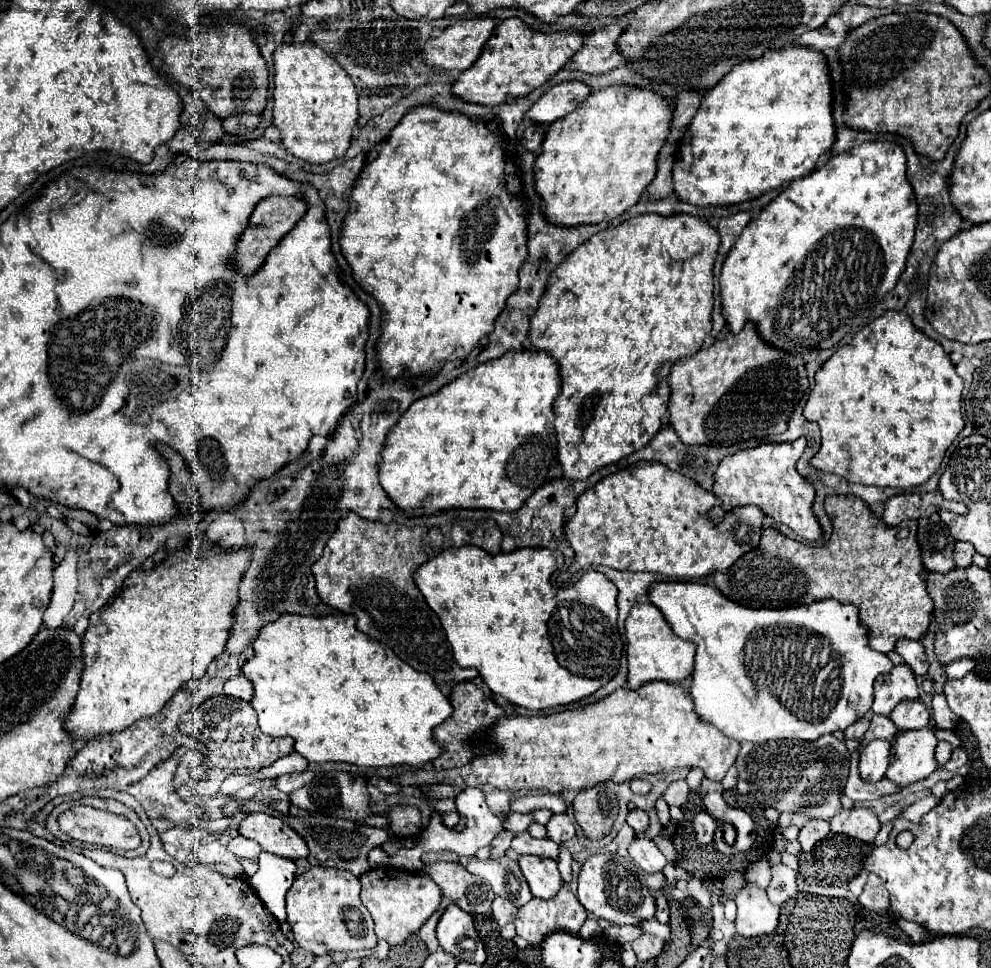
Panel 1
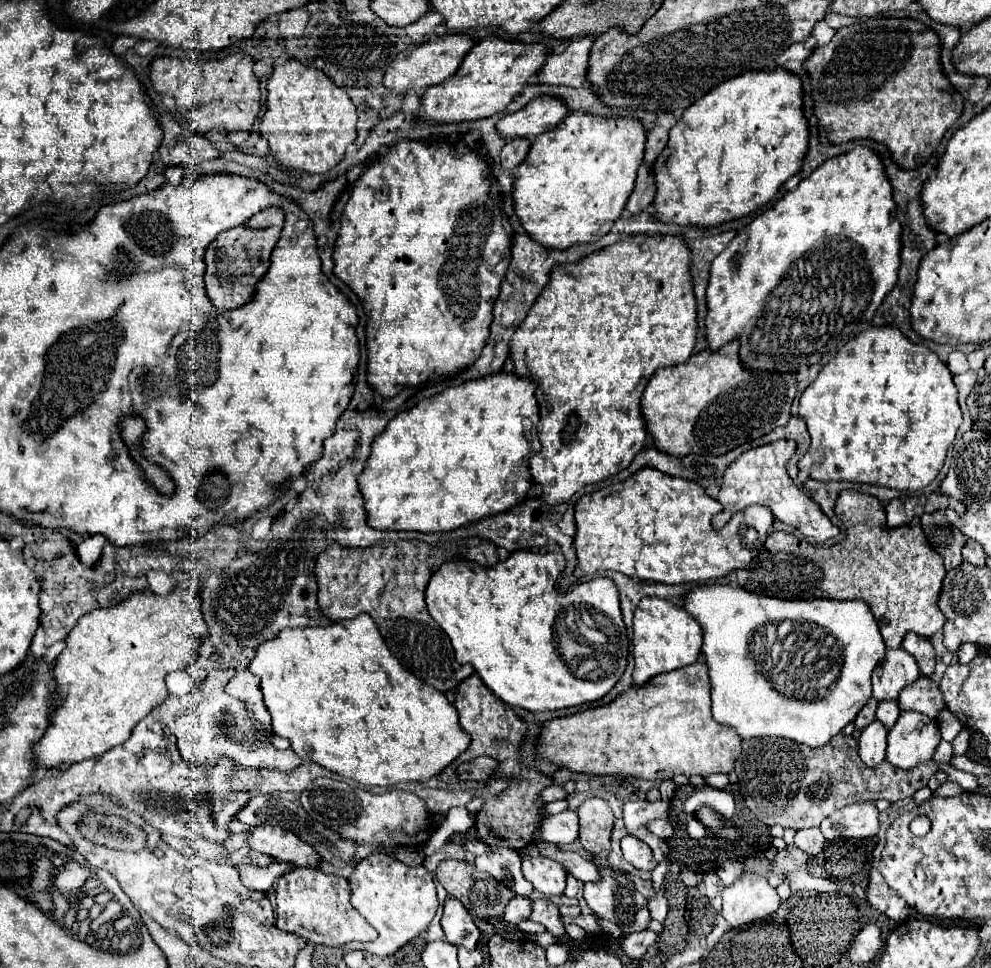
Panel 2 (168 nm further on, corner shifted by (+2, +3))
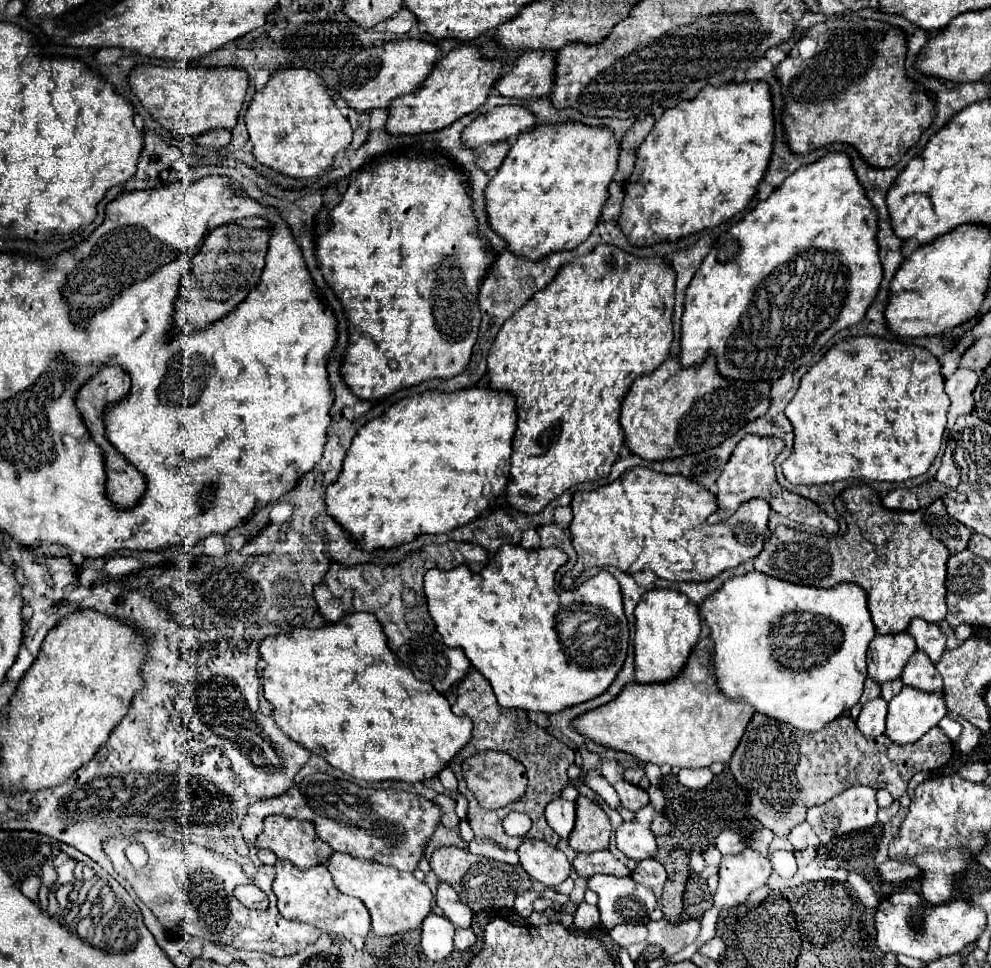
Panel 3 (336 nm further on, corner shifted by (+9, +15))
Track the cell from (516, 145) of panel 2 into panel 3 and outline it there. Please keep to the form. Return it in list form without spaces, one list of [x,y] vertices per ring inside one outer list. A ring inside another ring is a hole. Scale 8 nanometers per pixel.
[[[505,142],[503,144],[489,144],[489,146],[481,148],[481,152],[477,154],[477,160],[475,160],[477,168],[481,168],[485,174],[493,174],[501,166],[501,162],[505,160],[507,150],[509,150],[509,146]]]

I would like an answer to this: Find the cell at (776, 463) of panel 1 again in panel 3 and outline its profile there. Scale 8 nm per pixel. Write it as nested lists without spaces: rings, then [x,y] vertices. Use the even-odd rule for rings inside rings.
[[[745,436],[735,452],[731,454],[729,462],[725,464],[721,476],[717,478],[716,485],[719,488],[719,492],[716,494],[717,498],[717,512],[713,512],[709,516],[709,524],[719,524],[723,520],[727,520],[729,516],[735,514],[735,510],[739,508],[741,502],[745,500],[751,500],[751,498],[763,498],[767,500],[767,504],[781,516],[787,516],[789,520],[793,522],[799,522],[799,524],[805,524],[805,526],[811,526],[811,528],[819,528],[827,534],[837,534],[839,532],[839,524],[829,518],[815,502],[807,500],[807,498],[801,498],[797,494],[791,494],[787,492],[785,488],[781,488],[781,484],[777,482],[775,478],[775,466],[773,466],[773,460],[775,456],[783,450],[783,442],[777,438],[777,436]]]

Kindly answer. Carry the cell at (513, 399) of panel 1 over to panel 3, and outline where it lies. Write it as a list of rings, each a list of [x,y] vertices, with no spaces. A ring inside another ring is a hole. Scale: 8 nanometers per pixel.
[[[475,386],[451,394],[423,392],[403,398],[355,434],[341,474],[325,490],[327,514],[349,534],[357,548],[369,554],[413,542],[421,534],[451,532],[491,510],[501,498],[509,480],[513,434],[515,400],[511,394]]]

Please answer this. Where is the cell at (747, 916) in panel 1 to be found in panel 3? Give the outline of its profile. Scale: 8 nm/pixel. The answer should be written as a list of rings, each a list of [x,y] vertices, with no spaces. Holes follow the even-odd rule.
[[[745,848],[741,854],[727,854],[721,858],[719,888],[715,892],[715,908],[745,904],[749,894],[765,886],[771,874],[771,864],[759,852]]]

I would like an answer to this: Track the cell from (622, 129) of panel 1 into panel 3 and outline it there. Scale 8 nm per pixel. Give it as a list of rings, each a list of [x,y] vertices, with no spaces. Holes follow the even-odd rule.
[[[575,122],[533,128],[519,136],[485,188],[485,212],[491,230],[507,242],[507,248],[515,256],[531,262],[539,262],[553,252],[577,248],[599,222],[603,202],[609,196],[607,186],[617,168],[617,156],[619,142],[609,128],[589,128]]]

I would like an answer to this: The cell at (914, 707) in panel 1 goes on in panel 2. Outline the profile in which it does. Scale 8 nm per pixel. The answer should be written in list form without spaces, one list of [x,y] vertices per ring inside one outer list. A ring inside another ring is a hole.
[[[920,676],[910,688],[904,688],[900,692],[898,706],[904,712],[912,710],[912,712],[920,712],[928,718],[934,718],[934,716],[938,716],[940,708],[946,704],[944,704],[944,698],[938,690],[938,684],[934,684],[926,676]]]

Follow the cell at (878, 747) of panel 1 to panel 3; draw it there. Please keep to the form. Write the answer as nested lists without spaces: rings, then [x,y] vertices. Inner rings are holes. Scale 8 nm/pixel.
[[[873,698],[867,702],[857,718],[857,726],[865,736],[879,736],[885,732],[887,702],[883,698]]]

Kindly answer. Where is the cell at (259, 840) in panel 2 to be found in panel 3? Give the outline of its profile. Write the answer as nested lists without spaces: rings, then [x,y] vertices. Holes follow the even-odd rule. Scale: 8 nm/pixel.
[[[267,816],[265,830],[257,838],[255,846],[263,848],[263,850],[271,850],[279,860],[289,860],[291,864],[295,864],[297,868],[303,868],[303,870],[325,864],[333,852],[333,848],[329,844],[319,840],[319,836],[315,834],[315,826],[311,822],[299,822],[299,820],[287,818],[287,816]]]

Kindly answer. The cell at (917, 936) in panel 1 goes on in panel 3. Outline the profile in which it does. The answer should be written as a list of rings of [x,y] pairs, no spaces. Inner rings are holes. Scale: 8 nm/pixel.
[[[887,860],[881,868],[879,868],[881,876],[889,882],[905,882],[915,878],[921,870],[917,868],[917,864],[911,862],[899,862],[899,860]]]

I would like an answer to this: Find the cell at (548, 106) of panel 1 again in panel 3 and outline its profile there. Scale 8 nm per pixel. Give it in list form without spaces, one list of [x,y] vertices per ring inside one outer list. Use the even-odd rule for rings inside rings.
[[[497,106],[479,114],[463,130],[461,146],[477,150],[483,144],[505,142],[529,132],[533,124],[535,120],[531,120],[531,112],[527,112],[523,106]]]

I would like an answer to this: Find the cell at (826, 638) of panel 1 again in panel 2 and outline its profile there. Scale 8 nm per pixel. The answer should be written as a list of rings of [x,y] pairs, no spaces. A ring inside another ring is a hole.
[[[714,584],[714,586],[694,586],[682,600],[682,608],[698,620],[702,632],[704,632],[704,642],[702,642],[702,654],[708,666],[708,676],[710,676],[710,688],[712,688],[712,718],[722,724],[730,726],[736,730],[736,734],[742,740],[748,738],[762,738],[762,736],[778,736],[778,738],[790,738],[794,742],[818,748],[824,746],[832,736],[836,736],[846,724],[850,724],[860,708],[868,702],[872,696],[872,672],[884,660],[886,656],[886,644],[880,638],[880,630],[876,626],[876,620],[864,600],[828,600],[828,598],[814,598],[814,600],[778,600],[778,598],[768,598],[768,596],[758,596],[752,592],[746,592],[738,586],[728,586],[728,584]]]

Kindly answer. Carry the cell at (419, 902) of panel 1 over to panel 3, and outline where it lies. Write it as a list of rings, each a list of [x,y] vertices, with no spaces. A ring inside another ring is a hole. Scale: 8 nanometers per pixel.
[[[335,852],[327,860],[327,870],[333,876],[335,886],[349,896],[359,898],[373,920],[373,932],[377,936],[393,936],[421,926],[421,920],[431,912],[431,890],[425,882],[419,882],[411,872],[401,872],[391,866],[359,860],[341,852]]]

